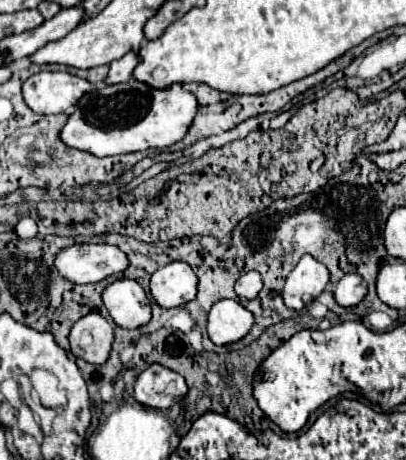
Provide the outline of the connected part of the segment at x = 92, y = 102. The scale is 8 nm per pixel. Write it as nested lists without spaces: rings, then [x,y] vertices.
[[[126,81],[86,93],[76,111],[60,129],[60,139],[78,151],[88,151],[96,157],[112,157],[146,149],[164,149],[180,141],[196,113],[196,97],[174,83],[166,89],[154,89],[142,81]]]

